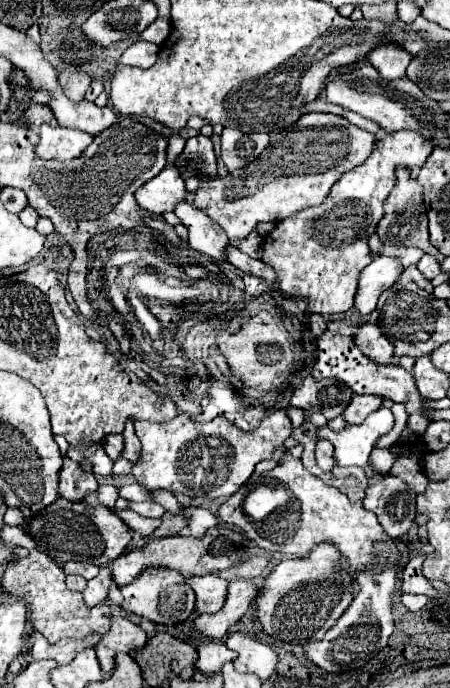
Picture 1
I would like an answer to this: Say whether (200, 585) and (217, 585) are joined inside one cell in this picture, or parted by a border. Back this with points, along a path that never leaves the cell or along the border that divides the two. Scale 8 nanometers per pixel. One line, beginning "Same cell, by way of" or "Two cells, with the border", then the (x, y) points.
Same cell, by way of (208, 585)

